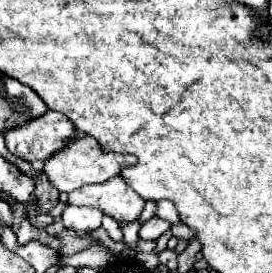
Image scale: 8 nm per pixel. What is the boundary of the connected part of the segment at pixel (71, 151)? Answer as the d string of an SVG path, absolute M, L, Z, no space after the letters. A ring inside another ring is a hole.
M85 136L85 138L73 140L63 150L59 150L53 158L49 158L43 172L49 176L51 184L59 188L59 192L71 192L71 190L81 188L85 184L101 184L101 182L105 182L105 180L109 180L113 176L119 176L123 166L133 166L135 162L137 162L135 156L103 152L99 148L99 142L95 142L95 138Z

